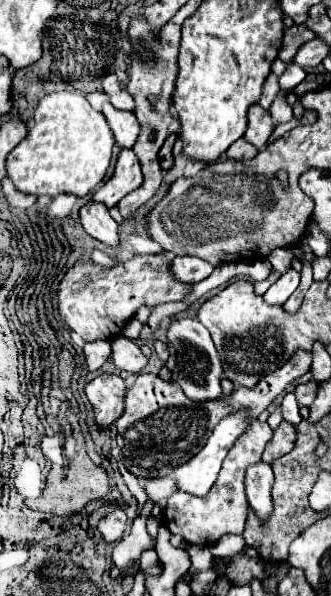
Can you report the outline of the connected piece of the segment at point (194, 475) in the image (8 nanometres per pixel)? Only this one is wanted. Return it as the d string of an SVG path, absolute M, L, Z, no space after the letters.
M245 412L223 418L215 426L205 448L177 468L177 490L195 496L207 494L219 474L219 464L225 460L229 448L239 438L239 434L245 432L247 426L249 420L245 418Z

